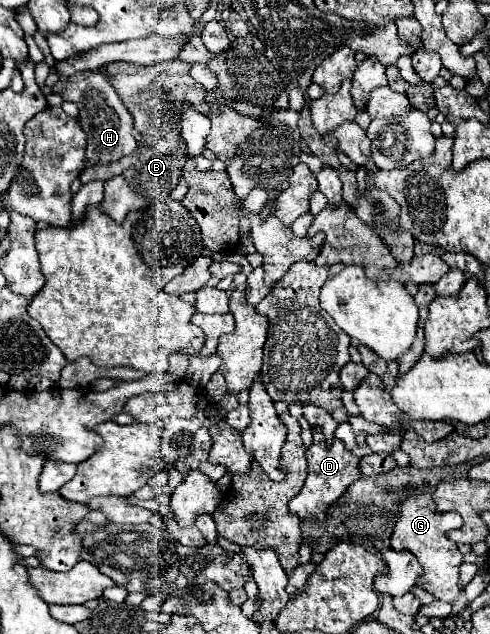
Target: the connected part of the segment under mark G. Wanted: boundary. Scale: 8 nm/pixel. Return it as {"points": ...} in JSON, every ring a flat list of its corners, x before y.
{"points":[[415,494,401,498,397,502,397,518,395,518,395,528,391,534,391,546,395,550,407,548,413,552,423,568,423,574,419,576,419,586,423,586,427,592,431,592,435,598,443,602,453,602,459,594,459,566,463,562,461,552,457,550,457,544,451,542,445,532,455,530,463,524,461,516,457,512,437,512,435,502,431,494]]}

